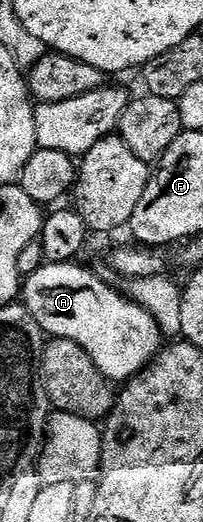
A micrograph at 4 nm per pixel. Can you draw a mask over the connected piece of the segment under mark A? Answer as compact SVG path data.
M79 262L69 264L44 263L42 268L26 277L21 284L21 303L32 318L34 327L48 332L48 337L57 340L77 342L81 350L93 358L93 362L101 370L108 381L126 382L133 376L138 376L161 351L161 333L159 324L145 309L132 299L125 300L121 293L114 292L107 284L102 284L93 273L82 268Z

